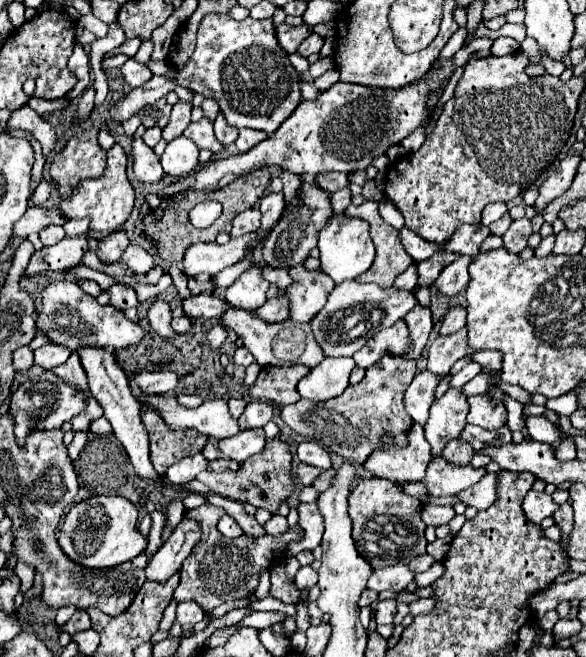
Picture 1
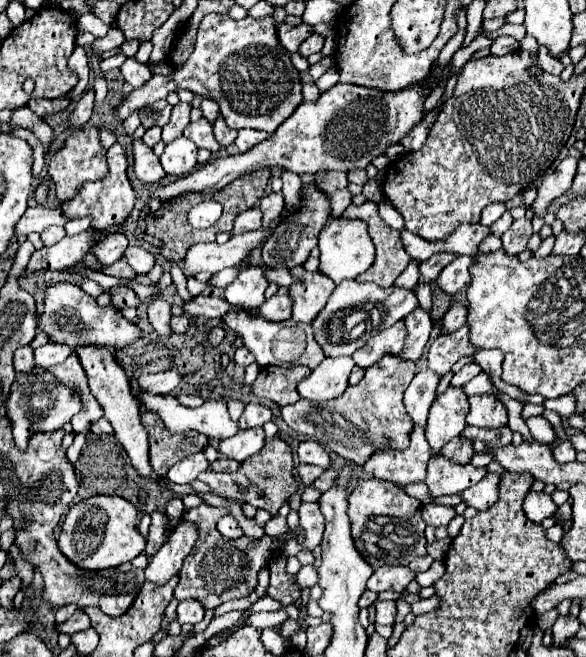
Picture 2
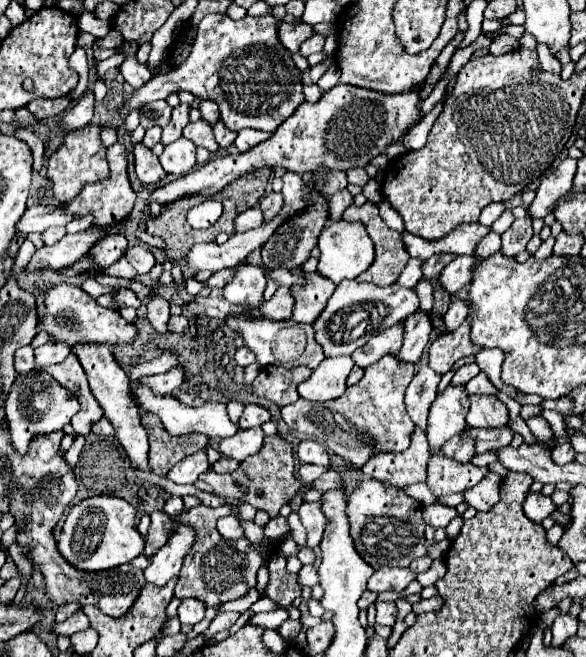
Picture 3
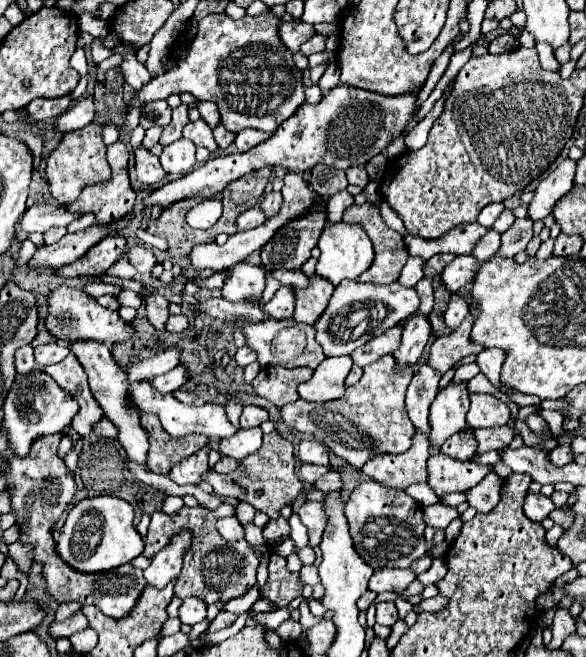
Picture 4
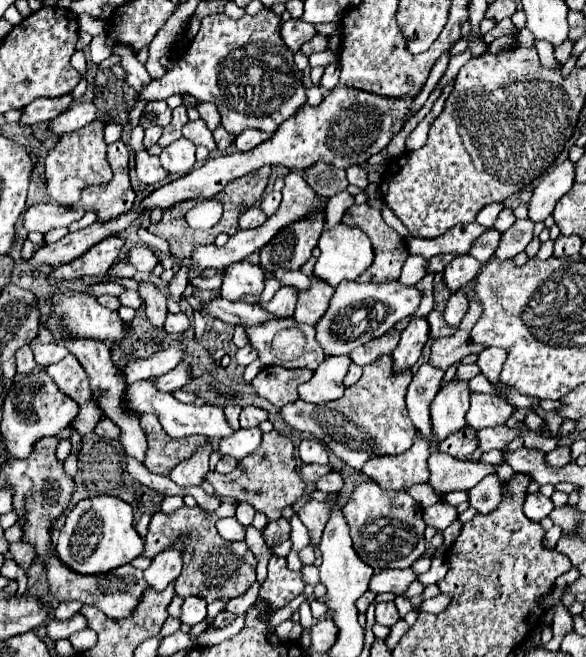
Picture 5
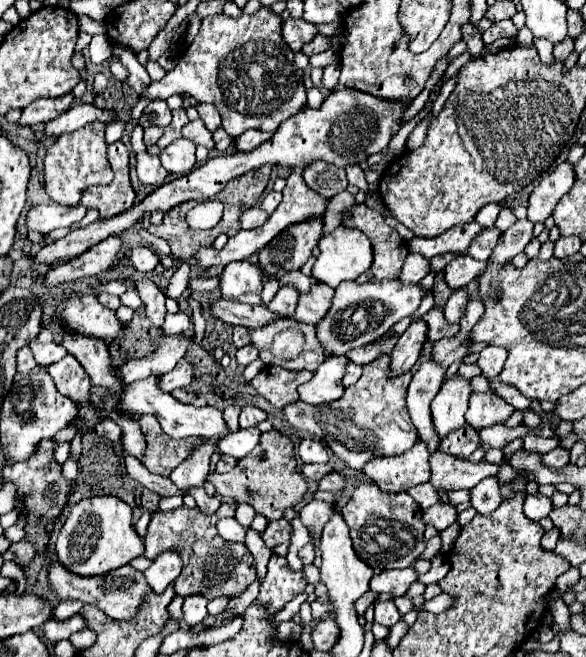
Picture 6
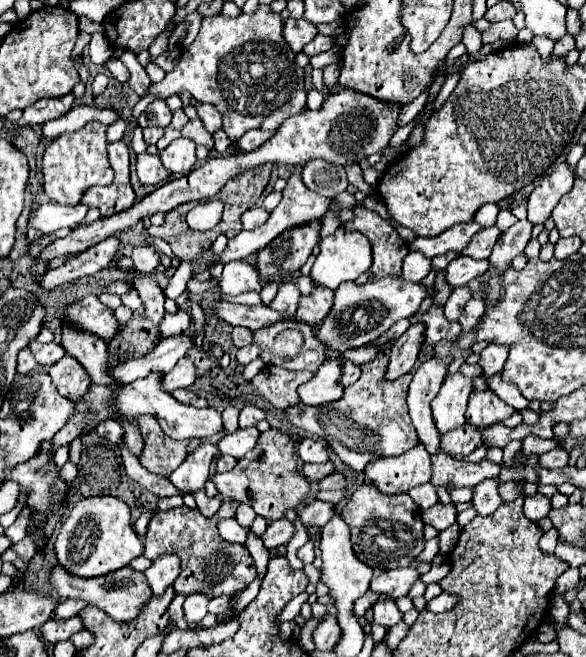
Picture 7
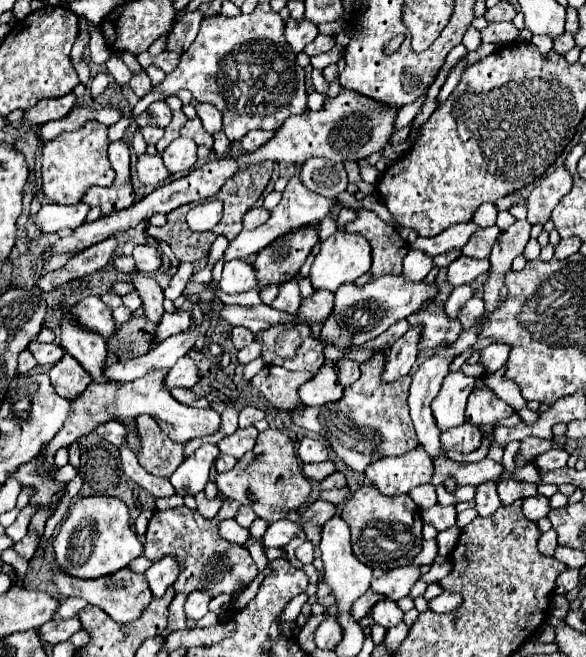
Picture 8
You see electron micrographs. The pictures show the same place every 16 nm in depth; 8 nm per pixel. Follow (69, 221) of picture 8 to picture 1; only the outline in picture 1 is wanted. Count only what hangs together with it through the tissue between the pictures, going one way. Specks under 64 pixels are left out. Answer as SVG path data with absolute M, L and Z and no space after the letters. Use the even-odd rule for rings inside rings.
M28 208L26 214L14 224L12 238L26 238L32 232L40 232L48 224L64 224L66 218L58 208L46 210L46 208Z

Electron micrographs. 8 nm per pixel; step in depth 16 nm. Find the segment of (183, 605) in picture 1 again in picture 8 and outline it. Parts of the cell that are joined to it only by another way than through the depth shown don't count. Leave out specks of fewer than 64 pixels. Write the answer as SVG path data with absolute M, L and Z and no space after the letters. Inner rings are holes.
M192 592L186 598L186 604L184 604L186 618L188 620L200 620L200 618L204 618L206 612L208 612L208 602L210 602L210 596L204 596L204 592Z

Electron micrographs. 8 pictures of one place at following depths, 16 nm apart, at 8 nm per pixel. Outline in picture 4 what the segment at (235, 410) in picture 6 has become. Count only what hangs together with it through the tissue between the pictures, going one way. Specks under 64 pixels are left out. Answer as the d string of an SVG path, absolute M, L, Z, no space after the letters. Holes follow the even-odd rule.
M228 402L227 406L226 406L226 414L230 420L230 422L232 422L232 424L234 424L234 427L238 430L240 429L239 426L239 418L240 415L243 411L243 406L235 403L235 402Z

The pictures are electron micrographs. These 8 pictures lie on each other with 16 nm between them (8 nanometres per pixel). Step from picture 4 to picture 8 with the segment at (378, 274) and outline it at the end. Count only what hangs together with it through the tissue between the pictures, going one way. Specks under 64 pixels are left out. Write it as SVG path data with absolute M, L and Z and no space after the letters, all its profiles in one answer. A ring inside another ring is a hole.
M358 208L356 220L348 222L346 230L364 234L372 246L372 268L364 276L360 276L356 284L366 284L386 274L402 273L404 256L408 254L408 244L400 238L396 228L386 224L376 212Z

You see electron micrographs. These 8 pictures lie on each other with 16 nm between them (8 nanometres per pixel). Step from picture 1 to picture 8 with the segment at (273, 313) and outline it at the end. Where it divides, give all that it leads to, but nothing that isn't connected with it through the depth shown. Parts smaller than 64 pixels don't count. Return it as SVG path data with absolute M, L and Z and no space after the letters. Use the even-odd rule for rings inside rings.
M290 280L280 286L280 292L278 292L276 300L272 302L272 308L280 310L280 312L296 314L298 306L300 306L300 290L298 290L298 284L294 280Z

